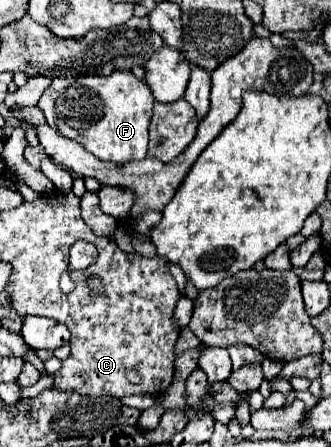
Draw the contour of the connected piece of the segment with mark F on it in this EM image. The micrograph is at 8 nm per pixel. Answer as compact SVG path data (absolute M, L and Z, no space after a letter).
M114 71L108 77L54 77L50 87L38 101L46 123L62 137L80 143L88 153L102 161L126 163L144 159L148 149L148 125L152 119L154 97L146 81L140 81L132 71Z

